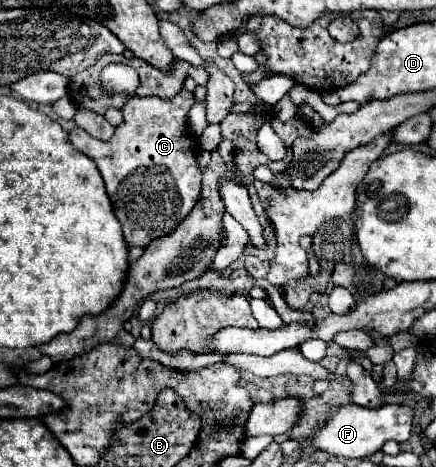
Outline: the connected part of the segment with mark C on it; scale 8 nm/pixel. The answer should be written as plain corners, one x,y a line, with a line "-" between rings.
181,89
169,101
163,101
159,97
131,97
123,107
125,123
115,129
115,135
111,141
105,143
105,141
93,139
89,133
85,133
79,127
75,127
69,133
73,147
83,151
87,157
91,157
97,163
103,175
107,193
111,197
115,215
119,223
123,225
123,235
129,247
133,245
147,247
155,237
163,237
175,231
179,221
187,217
187,213
193,209
193,205
201,197
201,171
199,171
199,159
197,159
199,141
197,137
193,137
193,133
187,127
187,113
193,103
195,103
195,97
187,89

